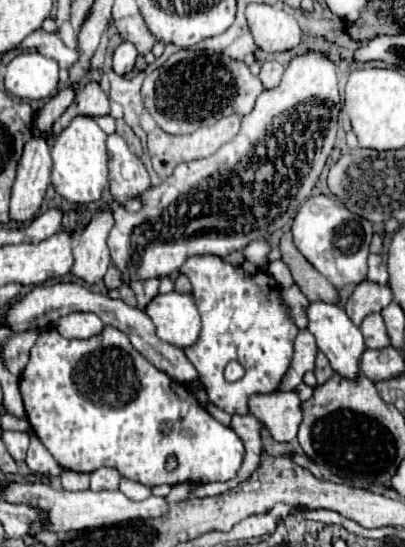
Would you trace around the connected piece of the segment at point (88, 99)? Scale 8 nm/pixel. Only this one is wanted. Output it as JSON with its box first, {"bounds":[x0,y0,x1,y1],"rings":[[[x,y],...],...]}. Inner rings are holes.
{"bounds":[52,81,110,135],"rings":[[[90,81],[90,83],[86,83],[84,89],[78,91],[76,103],[70,105],[70,109],[66,109],[66,113],[62,113],[62,117],[54,123],[52,135],[58,135],[78,115],[102,117],[102,115],[108,115],[108,113],[110,113],[110,99],[108,99],[108,95],[102,91],[100,83]]]}

